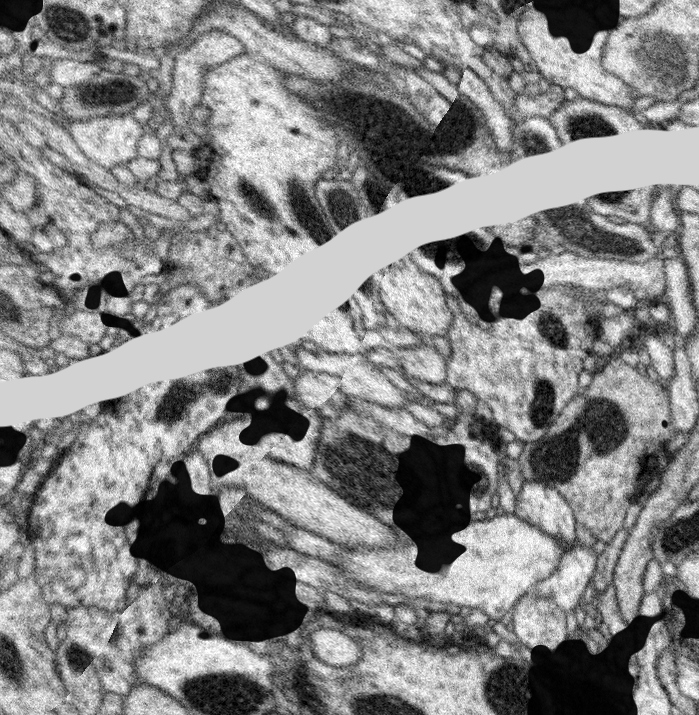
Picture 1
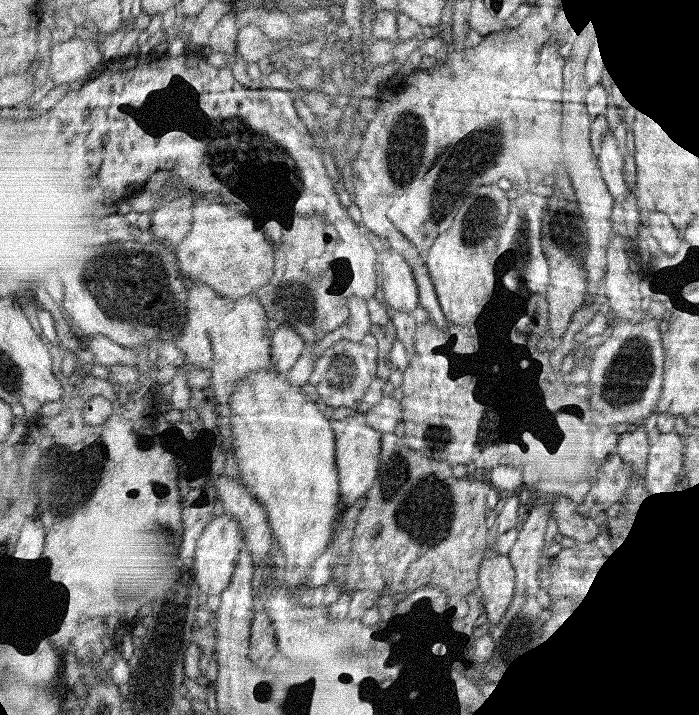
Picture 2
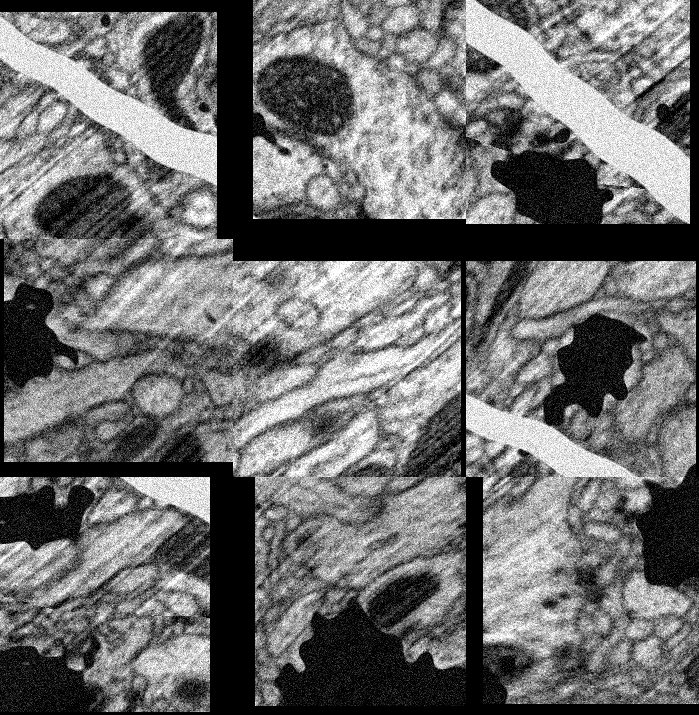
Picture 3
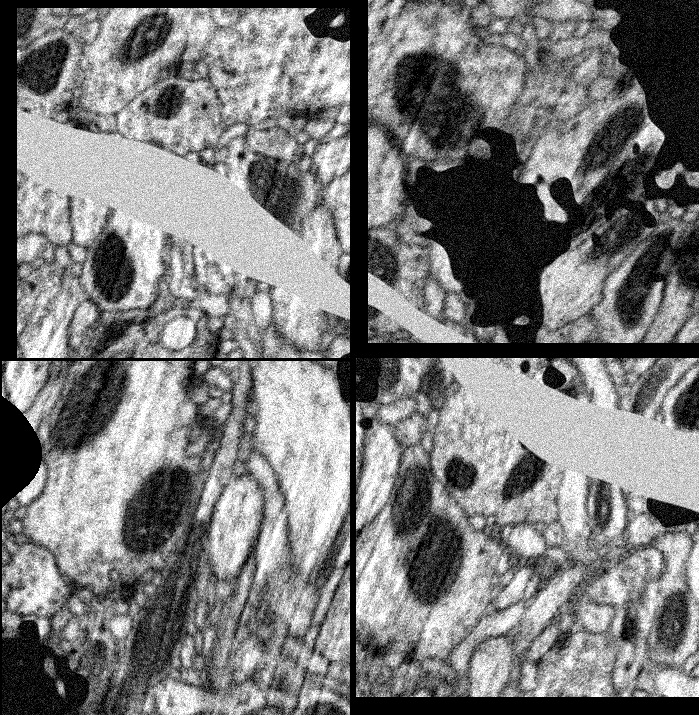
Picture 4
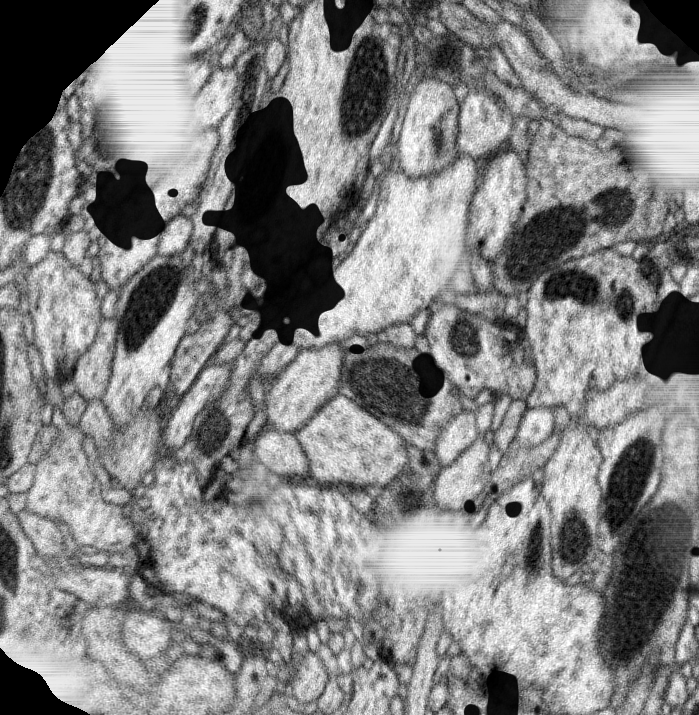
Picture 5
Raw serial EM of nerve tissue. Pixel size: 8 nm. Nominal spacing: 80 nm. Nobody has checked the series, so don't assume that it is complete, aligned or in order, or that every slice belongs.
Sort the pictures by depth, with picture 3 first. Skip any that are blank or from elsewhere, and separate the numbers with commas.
3, 2, 4, 1, 5

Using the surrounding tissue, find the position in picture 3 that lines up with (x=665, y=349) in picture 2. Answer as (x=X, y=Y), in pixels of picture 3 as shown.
(x=415, y=558)

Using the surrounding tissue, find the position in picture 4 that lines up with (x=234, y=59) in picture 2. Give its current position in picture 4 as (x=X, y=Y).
(x=479, y=5)

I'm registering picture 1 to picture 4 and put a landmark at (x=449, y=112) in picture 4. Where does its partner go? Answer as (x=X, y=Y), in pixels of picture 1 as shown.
(x=209, y=383)

